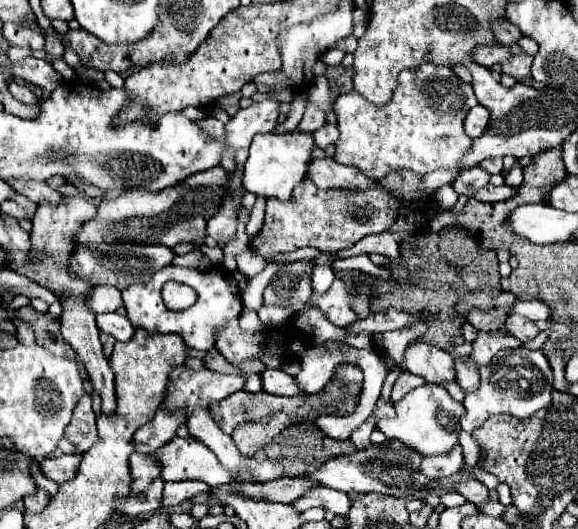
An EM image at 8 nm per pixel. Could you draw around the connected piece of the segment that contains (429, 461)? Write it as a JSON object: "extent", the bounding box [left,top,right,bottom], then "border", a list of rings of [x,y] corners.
{"extent":[420,444,462,478],"border":[[[456,444],[450,452],[446,454],[436,454],[436,456],[426,456],[422,458],[420,472],[428,478],[436,476],[452,476],[462,470],[462,448]]]}

